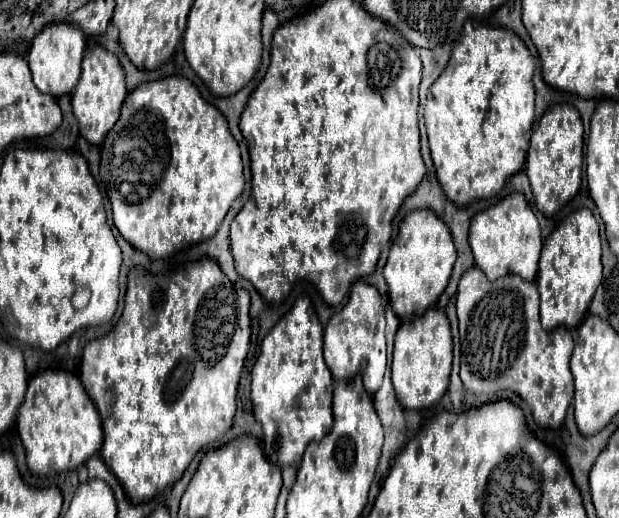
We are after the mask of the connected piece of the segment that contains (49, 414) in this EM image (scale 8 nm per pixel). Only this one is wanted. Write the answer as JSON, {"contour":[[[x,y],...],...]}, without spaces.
{"contour":[[[49,368],[49,370],[35,374],[29,380],[25,400],[19,406],[19,414],[17,414],[17,430],[19,430],[21,442],[27,452],[27,466],[33,474],[39,474],[39,476],[73,470],[79,464],[83,464],[85,460],[89,460],[91,456],[95,456],[103,444],[101,416],[99,416],[93,400],[87,396],[81,380],[73,372],[67,372],[67,370]]]}

